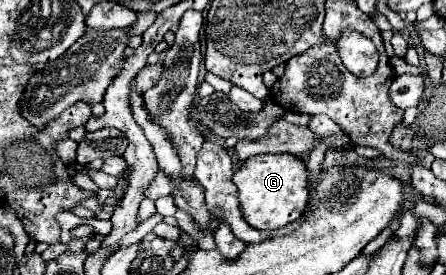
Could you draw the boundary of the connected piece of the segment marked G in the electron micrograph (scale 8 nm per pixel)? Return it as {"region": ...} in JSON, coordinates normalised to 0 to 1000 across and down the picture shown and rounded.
{"region":[[[583,560],[556,575],[525,625],[534,727],[547,800],[583,836],[632,829],[637,815],[673,793],[691,742],[691,625],[686,596],[655,560]]]}

